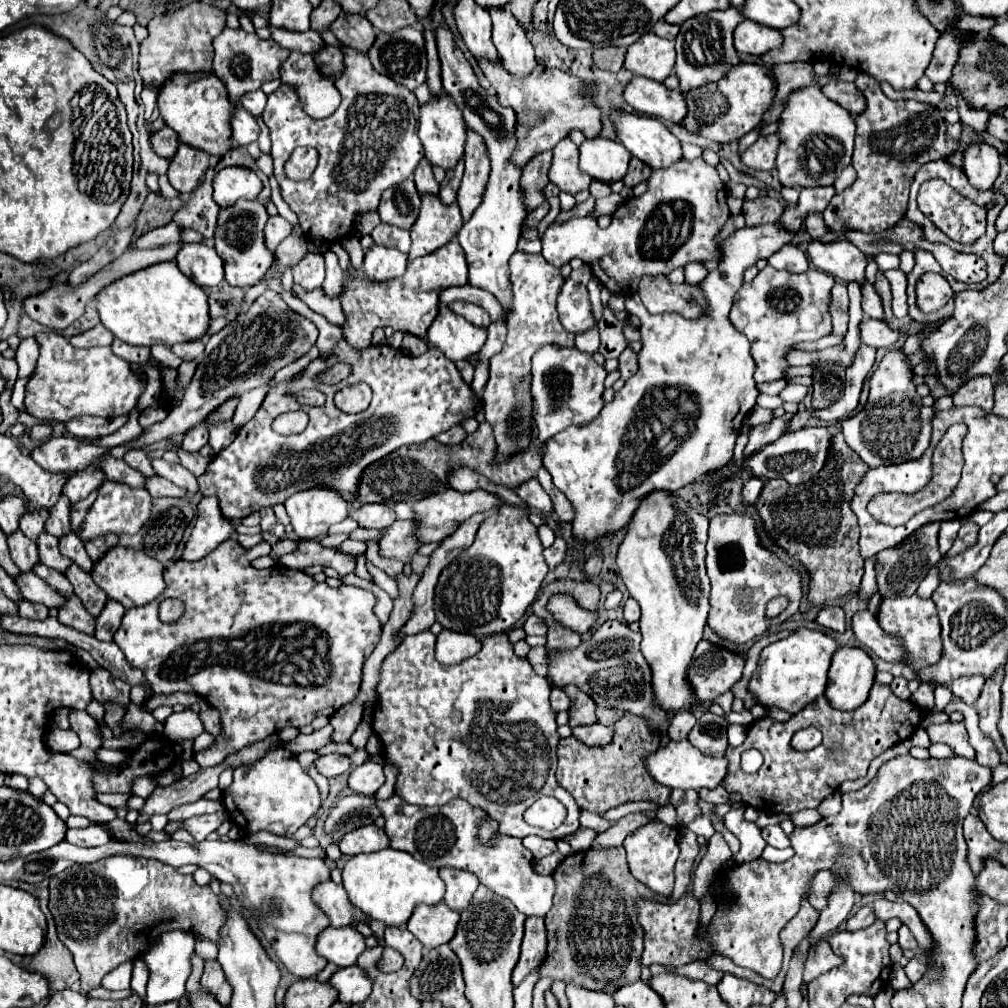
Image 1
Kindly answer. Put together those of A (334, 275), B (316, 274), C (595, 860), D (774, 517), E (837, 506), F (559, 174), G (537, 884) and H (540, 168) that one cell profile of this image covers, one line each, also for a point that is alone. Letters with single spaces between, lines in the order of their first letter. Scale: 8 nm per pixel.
A
B
C
D E
F
G
H

